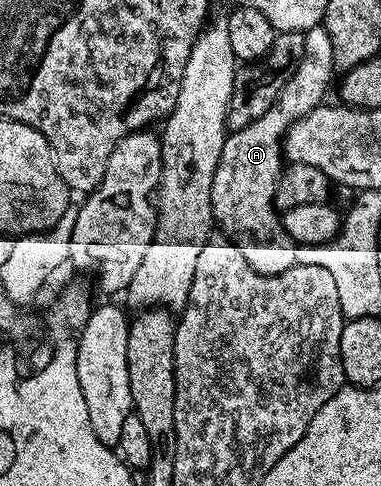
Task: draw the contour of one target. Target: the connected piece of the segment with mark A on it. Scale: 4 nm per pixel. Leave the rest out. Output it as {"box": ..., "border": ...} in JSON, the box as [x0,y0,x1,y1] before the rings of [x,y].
{"box":[211,23,337,276],"border":[[[322,23],[303,33],[305,55],[297,71],[281,89],[281,95],[249,127],[241,127],[228,132],[217,171],[213,175],[211,188],[211,215],[216,226],[223,228],[222,236],[232,241],[245,255],[245,263],[253,267],[260,276],[277,275],[289,271],[289,267],[299,264],[297,251],[299,246],[285,231],[280,210],[275,207],[275,192],[279,175],[285,168],[283,156],[283,136],[294,121],[309,115],[318,105],[324,104],[327,88],[331,85],[331,76],[337,73],[333,59],[333,39],[325,31]]]}

